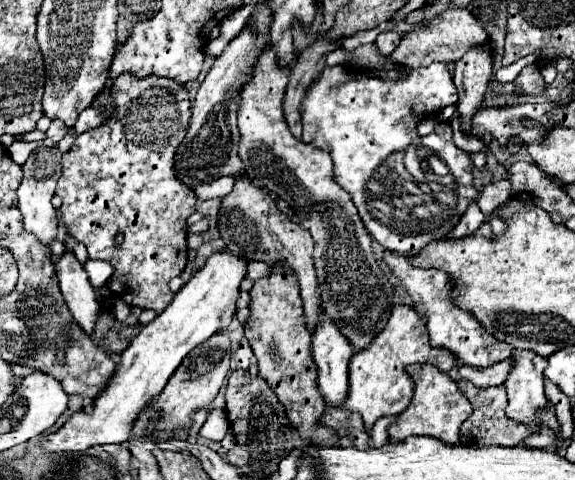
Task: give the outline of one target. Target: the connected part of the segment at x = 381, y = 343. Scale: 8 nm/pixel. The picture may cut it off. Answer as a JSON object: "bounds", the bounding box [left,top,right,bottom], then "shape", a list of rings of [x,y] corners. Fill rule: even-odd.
{"bounds":[322,304,458,436],"shape":[[[396,304],[392,308],[390,320],[388,320],[386,328],[382,330],[382,334],[378,334],[378,338],[374,338],[374,342],[370,346],[366,346],[366,350],[356,352],[350,360],[350,390],[348,390],[350,398],[340,408],[328,406],[324,410],[322,422],[326,426],[334,428],[338,432],[338,436],[344,436],[346,426],[348,426],[346,418],[352,412],[358,412],[364,416],[366,430],[370,430],[372,424],[382,416],[402,414],[408,408],[412,394],[414,394],[412,376],[406,372],[406,368],[414,362],[432,364],[444,374],[448,374],[452,368],[458,366],[456,356],[450,350],[430,346],[430,340],[426,334],[426,318],[418,312],[418,308],[406,306],[406,304]]]}

